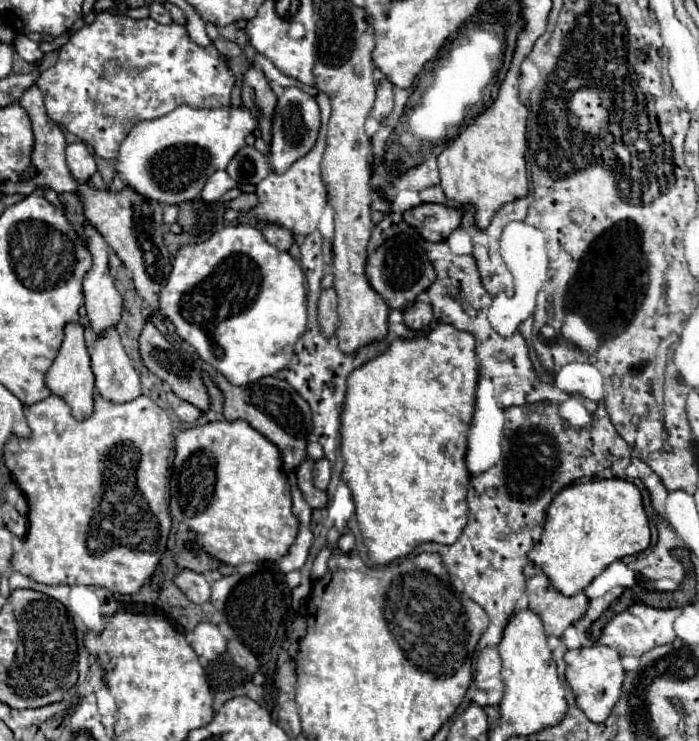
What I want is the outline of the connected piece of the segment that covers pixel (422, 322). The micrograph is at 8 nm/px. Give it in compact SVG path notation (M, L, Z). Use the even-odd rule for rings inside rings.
M414 302L408 310L404 310L404 322L406 326L414 330L424 330L432 322L432 306L426 302Z

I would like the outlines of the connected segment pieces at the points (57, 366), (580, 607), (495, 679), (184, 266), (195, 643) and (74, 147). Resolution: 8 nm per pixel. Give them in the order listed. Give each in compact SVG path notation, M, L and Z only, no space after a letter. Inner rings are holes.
M70 322L64 326L64 342L50 370L46 372L46 386L50 388L52 394L60 396L72 408L72 414L78 420L84 420L92 414L92 392L94 392L94 372L90 368L90 356L88 356L82 332L84 330L78 322Z
M542 572L528 578L526 594L530 598L530 608L542 618L548 636L560 638L564 630L578 622L588 610L588 596L584 592L568 598L560 594Z
M486 648L476 666L476 686L486 692L488 706L498 706L504 698L504 680L502 680L502 662L496 648Z
M252 224L224 226L208 240L186 244L176 252L168 282L160 292L158 312L176 326L176 334L188 342L204 362L236 386L246 386L258 378L280 372L290 362L292 346L306 330L304 272L288 252L268 244L260 228Z
M212 622L198 624L190 634L190 644L194 652L206 660L216 660L228 648L228 638Z
M74 142L66 146L66 162L76 180L88 180L96 172L94 154L84 142Z

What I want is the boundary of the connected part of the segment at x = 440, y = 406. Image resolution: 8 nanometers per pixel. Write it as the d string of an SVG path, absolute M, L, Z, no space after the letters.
M438 324L434 330L430 330L424 336L418 338L398 338L394 340L380 356L364 362L360 368L356 368L348 376L348 388L346 388L346 400L342 410L342 458L344 458L344 470L342 478L346 480L348 488L352 490L354 502L356 502L356 518L368 548L368 556L374 564L388 564L396 558L406 556L414 550L414 546L422 542L438 542L438 544L454 544L462 528L468 520L468 506L466 506L466 490L470 482L470 472L466 468L466 436L468 428L474 416L474 404L476 404L476 384L478 384L478 362L476 362L476 340L466 330L456 330L450 324Z

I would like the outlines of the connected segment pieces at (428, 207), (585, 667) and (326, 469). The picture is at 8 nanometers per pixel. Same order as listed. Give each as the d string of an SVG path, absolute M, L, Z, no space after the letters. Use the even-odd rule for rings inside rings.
M420 204L404 212L404 220L426 240L446 240L462 222L462 212L444 204Z
M592 646L592 648L580 648L580 650L568 650L564 654L566 660L566 682L570 684L576 706L592 720L592 722L604 722L614 704L620 698L622 682L624 682L624 668L620 664L620 654L610 646Z
M326 458L314 462L312 478L314 478L314 486L318 490L326 490L328 488L328 482L330 482L330 462Z

